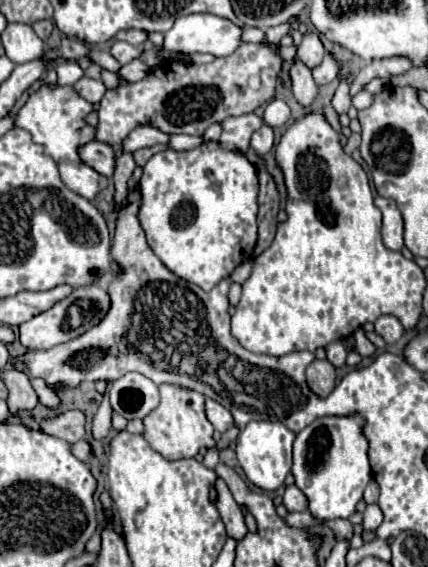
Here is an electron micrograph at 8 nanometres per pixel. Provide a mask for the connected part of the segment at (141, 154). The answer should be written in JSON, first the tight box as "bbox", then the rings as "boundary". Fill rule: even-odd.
{"bbox":[133,144,167,167],"boundary":[[[159,144],[150,148],[139,149],[133,153],[133,157],[137,166],[143,167],[154,154],[165,151],[167,149],[167,145]]]}

